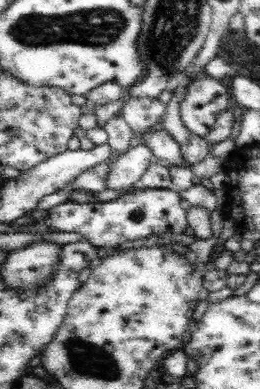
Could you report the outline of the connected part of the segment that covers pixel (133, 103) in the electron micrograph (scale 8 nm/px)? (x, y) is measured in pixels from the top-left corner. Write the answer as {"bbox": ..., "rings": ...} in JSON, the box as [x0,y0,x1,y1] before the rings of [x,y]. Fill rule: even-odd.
{"bbox":[121,97,165,134],"rings":[[[129,97],[121,110],[132,132],[136,134],[142,129],[158,124],[165,106],[156,97]]]}

